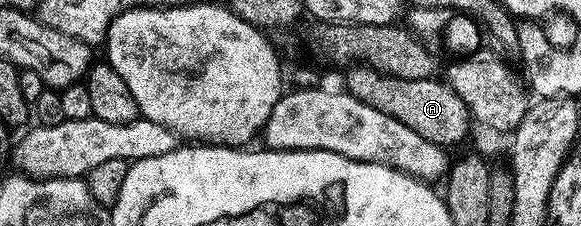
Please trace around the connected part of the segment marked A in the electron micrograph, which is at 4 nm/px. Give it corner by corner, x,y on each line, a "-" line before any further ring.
360,63
348,66
344,73
344,92
384,115
393,116
399,123
406,124
431,143
451,147
459,144
469,133
469,108
444,80
395,78
391,74
380,73
371,66

